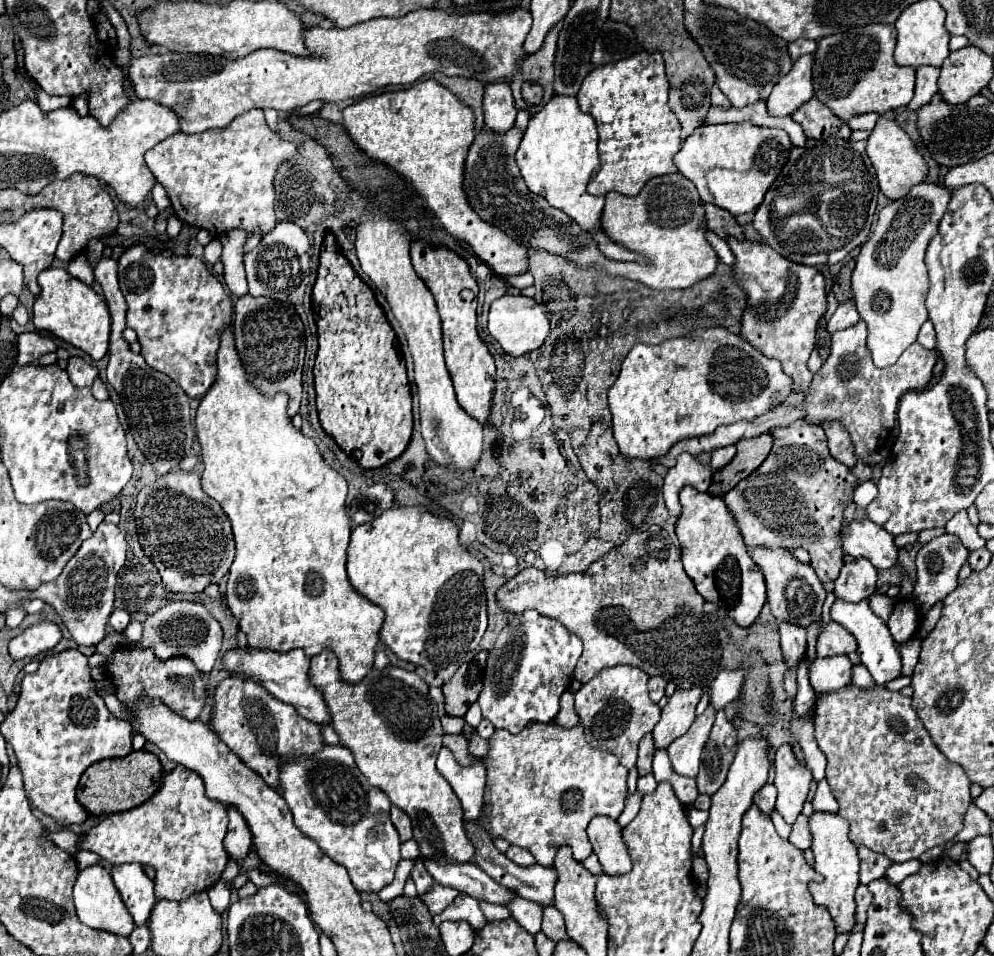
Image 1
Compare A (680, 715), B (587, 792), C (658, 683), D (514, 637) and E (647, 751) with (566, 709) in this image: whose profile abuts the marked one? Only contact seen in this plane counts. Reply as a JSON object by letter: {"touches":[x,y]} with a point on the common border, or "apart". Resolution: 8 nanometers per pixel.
{"A":"apart","B":{"touches":[562,726]},"C":"apart","D":{"touches":[558,704]},"E":"apart"}

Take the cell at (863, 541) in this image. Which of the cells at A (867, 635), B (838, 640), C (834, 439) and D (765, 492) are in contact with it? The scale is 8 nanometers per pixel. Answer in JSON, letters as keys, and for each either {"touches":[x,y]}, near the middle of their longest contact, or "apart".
{"A":"apart","B":"apart","C":"apart","D":{"touches":[840,538]}}

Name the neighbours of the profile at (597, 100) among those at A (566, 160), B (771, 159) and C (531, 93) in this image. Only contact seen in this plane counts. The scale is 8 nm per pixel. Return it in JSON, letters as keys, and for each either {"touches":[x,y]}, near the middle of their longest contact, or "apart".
{"A":{"touches":[597,147]},"B":{"touches":[675,155]},"C":"apart"}

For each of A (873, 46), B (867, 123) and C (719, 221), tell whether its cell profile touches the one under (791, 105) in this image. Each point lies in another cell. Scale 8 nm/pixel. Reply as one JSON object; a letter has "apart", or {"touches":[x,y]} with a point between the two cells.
{"A":{"touches":[812,74]},"B":"apart","C":"apart"}

